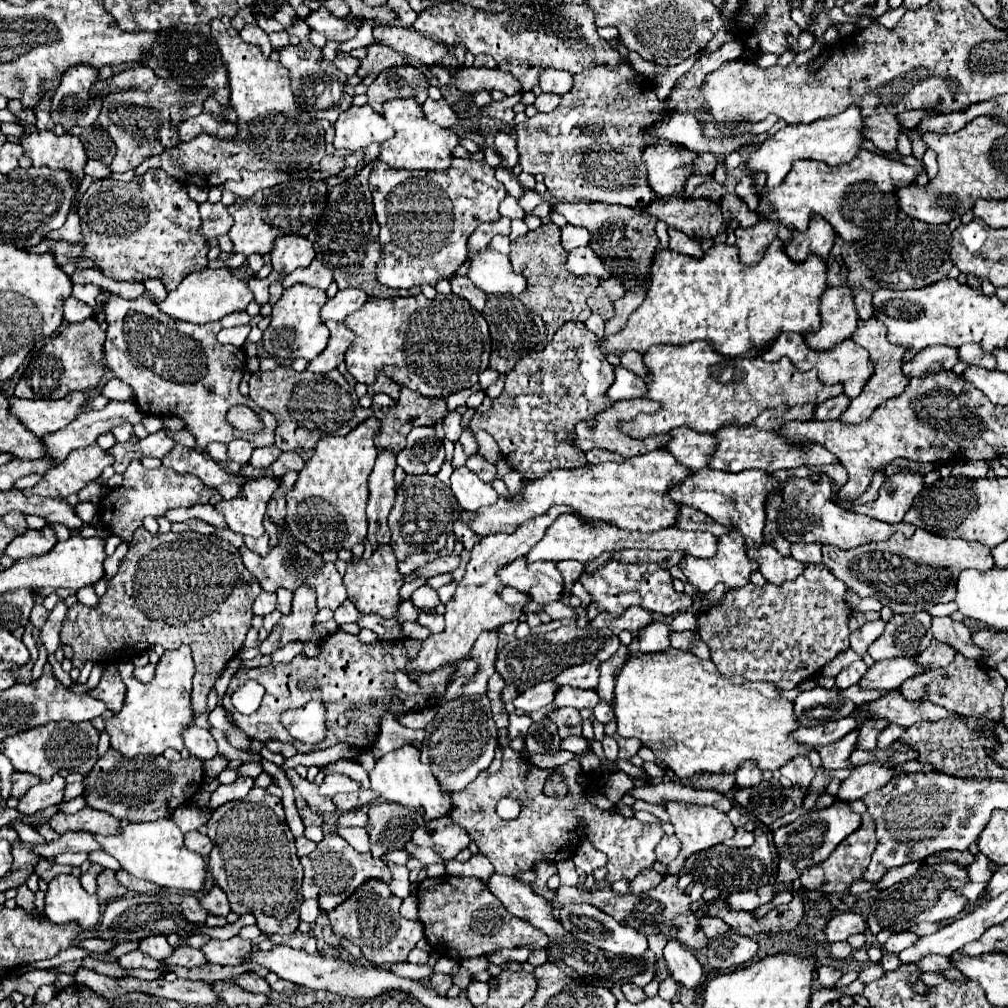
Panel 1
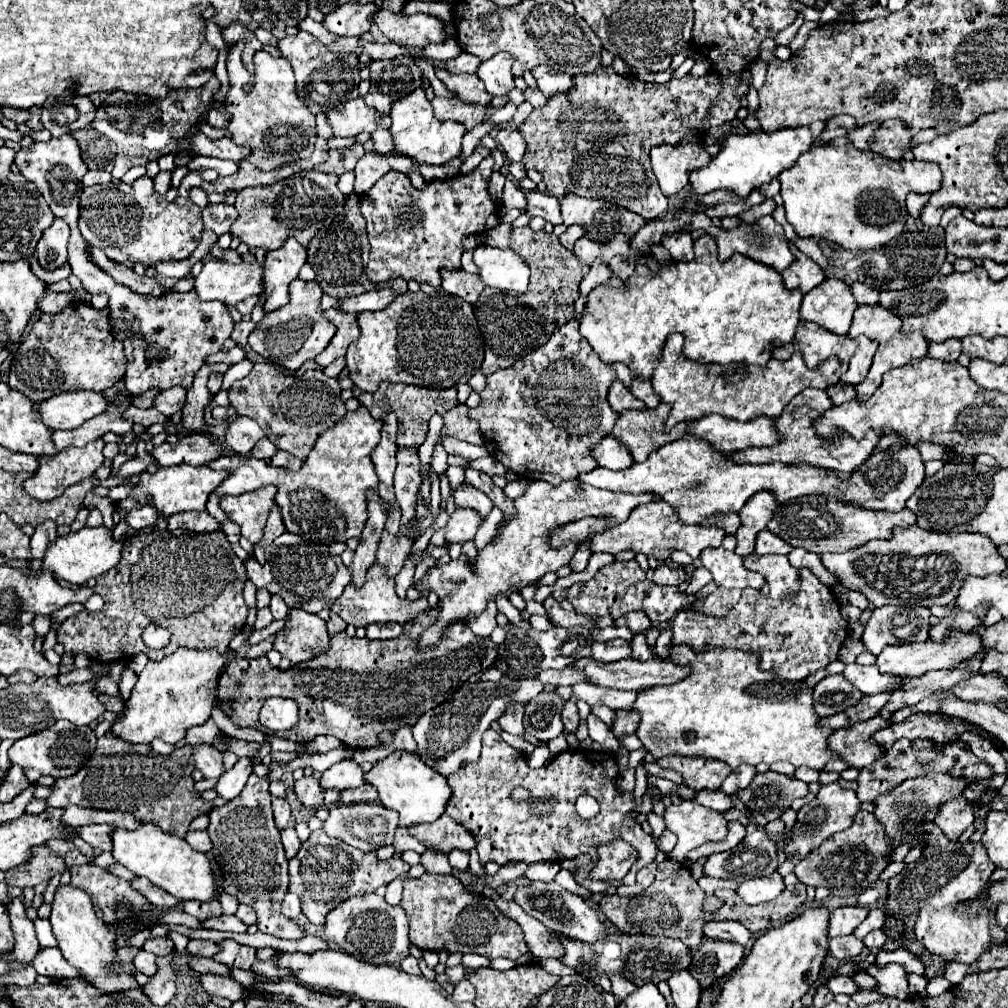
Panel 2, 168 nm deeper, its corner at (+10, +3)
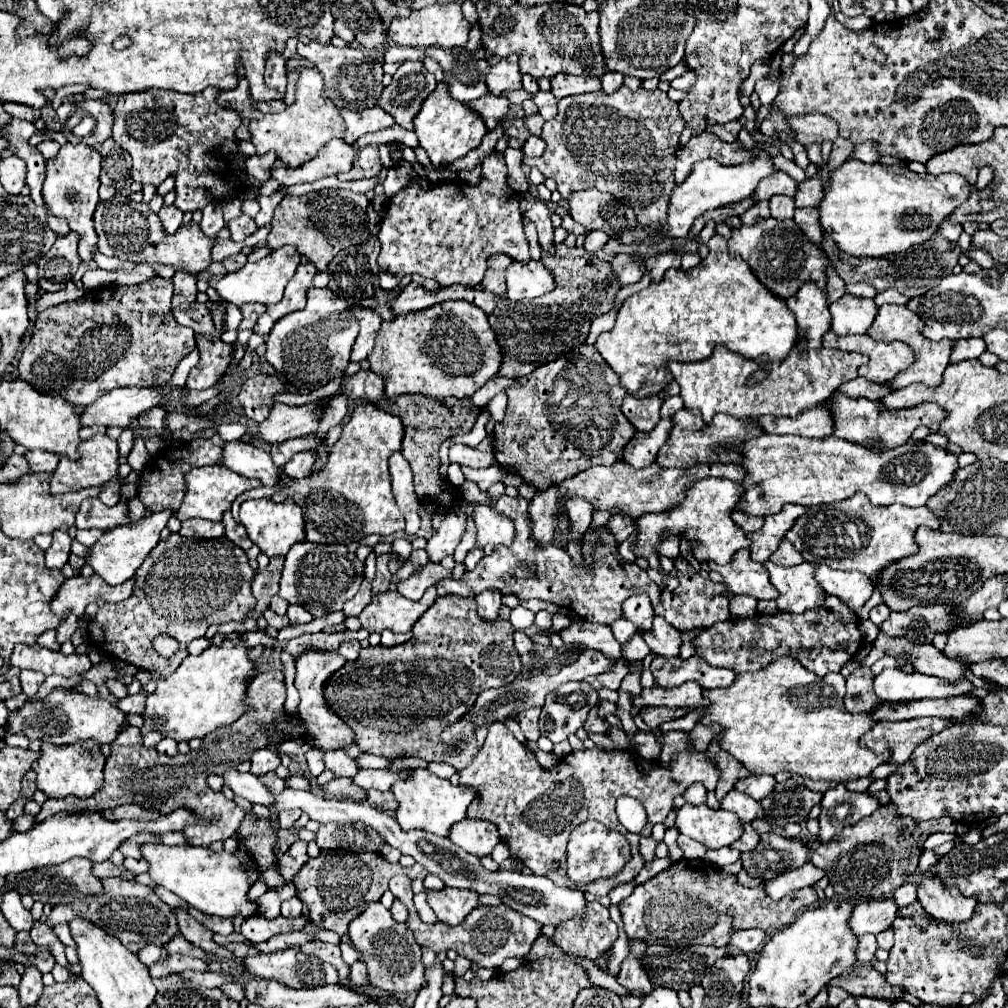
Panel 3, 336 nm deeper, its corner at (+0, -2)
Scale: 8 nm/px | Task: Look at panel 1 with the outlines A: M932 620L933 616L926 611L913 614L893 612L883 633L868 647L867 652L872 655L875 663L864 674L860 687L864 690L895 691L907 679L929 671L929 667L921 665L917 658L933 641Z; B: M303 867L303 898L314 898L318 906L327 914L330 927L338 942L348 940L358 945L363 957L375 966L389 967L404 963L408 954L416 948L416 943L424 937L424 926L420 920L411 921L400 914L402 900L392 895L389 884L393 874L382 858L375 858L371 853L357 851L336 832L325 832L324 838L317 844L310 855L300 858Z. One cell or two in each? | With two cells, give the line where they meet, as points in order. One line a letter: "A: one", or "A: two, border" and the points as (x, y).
A: two, border (916, 658), (898, 656), (875, 661)
B: two, border (388, 884), (381, 879), (370, 879), (327, 914)

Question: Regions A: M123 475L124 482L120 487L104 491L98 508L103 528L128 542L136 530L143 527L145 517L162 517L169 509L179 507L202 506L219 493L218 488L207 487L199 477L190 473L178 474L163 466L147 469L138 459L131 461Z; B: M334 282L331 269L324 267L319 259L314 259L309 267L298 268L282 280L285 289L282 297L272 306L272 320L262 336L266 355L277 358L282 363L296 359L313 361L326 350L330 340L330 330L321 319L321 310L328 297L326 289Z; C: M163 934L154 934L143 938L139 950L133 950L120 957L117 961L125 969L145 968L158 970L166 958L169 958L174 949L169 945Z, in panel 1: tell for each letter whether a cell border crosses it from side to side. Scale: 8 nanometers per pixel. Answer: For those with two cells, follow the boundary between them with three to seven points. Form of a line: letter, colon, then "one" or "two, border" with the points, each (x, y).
A: one
B: two, border (285, 289), (290, 285), (301, 282), (325, 290)
C: two, border (139, 950), (151, 956), (162, 962)

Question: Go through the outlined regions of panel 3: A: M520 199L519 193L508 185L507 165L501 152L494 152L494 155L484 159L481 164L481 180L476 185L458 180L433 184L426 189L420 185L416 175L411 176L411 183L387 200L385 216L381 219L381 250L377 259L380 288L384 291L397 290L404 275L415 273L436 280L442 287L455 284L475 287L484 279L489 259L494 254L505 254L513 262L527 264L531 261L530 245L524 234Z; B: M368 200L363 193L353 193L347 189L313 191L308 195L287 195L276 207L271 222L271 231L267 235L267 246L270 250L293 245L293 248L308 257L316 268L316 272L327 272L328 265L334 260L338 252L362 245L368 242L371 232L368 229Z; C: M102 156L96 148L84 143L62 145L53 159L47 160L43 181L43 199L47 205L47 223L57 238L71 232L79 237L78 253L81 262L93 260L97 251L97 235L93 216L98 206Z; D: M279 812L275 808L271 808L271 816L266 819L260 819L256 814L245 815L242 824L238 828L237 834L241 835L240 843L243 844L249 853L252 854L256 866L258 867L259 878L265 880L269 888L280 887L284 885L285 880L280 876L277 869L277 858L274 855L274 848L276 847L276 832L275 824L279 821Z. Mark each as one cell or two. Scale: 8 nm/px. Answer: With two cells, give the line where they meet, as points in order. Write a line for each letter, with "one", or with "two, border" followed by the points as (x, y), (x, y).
A: one
B: one
C: two, border (48, 210), (54, 215), (60, 216), (71, 231)
D: one

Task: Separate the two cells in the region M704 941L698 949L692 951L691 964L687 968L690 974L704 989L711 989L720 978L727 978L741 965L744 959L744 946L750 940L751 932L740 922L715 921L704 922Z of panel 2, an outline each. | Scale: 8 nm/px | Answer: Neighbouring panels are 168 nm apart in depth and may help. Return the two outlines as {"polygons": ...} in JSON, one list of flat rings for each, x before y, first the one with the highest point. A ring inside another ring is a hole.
{"polygons":[[[706,921,703,925,703,933,707,939,724,940,741,946,745,946,751,937,750,930,735,921]],[[704,938,698,949,692,951,690,974,704,989,711,989,720,978,727,978,741,965,744,946,724,940]]]}

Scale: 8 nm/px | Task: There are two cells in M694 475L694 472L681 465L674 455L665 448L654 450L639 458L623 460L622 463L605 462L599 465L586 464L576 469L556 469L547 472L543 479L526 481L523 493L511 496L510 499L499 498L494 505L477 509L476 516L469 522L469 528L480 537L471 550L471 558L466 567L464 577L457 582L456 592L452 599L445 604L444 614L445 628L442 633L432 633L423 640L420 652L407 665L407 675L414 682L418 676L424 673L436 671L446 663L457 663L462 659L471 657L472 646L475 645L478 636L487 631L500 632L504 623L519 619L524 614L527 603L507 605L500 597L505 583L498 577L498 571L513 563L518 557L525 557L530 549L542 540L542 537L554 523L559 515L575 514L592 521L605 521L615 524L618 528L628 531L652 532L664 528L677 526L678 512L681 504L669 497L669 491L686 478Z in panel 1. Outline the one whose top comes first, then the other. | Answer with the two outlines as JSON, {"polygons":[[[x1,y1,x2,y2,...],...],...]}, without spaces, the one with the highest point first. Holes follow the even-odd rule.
{"polygons":[[[665,448,654,450,639,458,630,458,623,460,622,463,605,462,599,465,586,464,584,467,576,469,556,469,547,472,543,479,526,481,523,493,511,496,510,499,499,498,494,505,489,505,477,509,476,516,469,522,469,528,480,538,486,538,487,535,498,533,511,533,515,527,523,525,526,521,539,515,544,515,550,507,558,505,571,506,575,509,575,515,587,518,592,521,605,521,615,524,618,528,628,531,652,532,664,528,677,526,678,512,681,504,674,498,669,497,669,491,681,483,686,478,694,475,694,472,681,465,674,455,665,450]],[[558,505,550,507,547,513,526,521,523,525,515,527,515,531,509,534,498,533,481,538,471,550,471,558,466,567,464,577,457,582,456,592,452,599,445,604,444,614,445,628,442,633,432,633,423,640,420,652,407,665,407,675,414,682,418,676,424,673,436,671,446,663,457,663,462,659,471,657,472,646,475,645,478,636,487,631,500,632,504,623,519,619,524,614,527,603,507,605,500,597,505,583,498,577,498,571,513,563,518,557,525,557,530,549,542,540,542,537,554,523,559,515,575,514,571,506]]]}

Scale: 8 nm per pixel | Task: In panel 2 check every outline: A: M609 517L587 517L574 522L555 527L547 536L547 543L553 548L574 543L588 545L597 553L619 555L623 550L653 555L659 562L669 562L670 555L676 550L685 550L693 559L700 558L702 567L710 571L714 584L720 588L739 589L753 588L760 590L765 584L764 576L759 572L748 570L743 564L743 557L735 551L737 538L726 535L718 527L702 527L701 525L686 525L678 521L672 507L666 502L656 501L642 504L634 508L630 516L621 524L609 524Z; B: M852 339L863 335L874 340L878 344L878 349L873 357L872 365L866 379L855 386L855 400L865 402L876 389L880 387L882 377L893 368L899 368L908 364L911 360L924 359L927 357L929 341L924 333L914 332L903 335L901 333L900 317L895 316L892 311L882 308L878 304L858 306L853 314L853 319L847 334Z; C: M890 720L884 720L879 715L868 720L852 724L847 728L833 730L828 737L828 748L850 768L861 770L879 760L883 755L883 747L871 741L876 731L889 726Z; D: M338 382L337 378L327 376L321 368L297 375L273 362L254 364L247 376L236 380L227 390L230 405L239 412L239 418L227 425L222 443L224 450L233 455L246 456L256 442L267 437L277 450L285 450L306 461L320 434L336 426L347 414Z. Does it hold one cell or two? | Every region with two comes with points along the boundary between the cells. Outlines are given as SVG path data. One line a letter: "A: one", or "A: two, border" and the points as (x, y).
A: two, border (726, 536), (715, 547), (705, 548), (699, 554), (699, 557)
B: one
C: one
D: two, border (239, 416), (246, 415), (250, 417), (265, 436)

